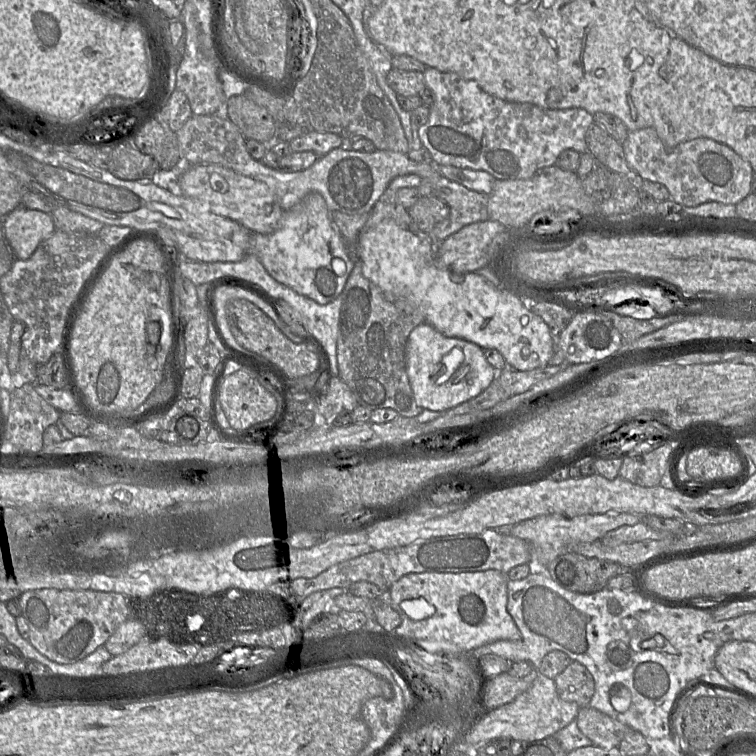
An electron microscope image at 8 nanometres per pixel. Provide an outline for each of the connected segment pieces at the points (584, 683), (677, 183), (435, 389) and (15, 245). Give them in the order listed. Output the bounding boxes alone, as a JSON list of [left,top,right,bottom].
[[554,662,594,707],[622,128,754,207],[406,322,496,411],[3,205,56,260]]

